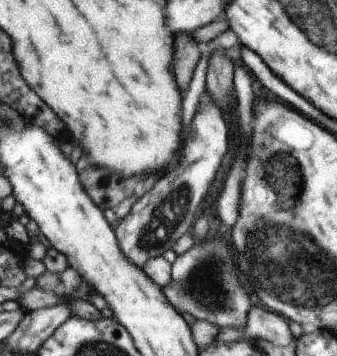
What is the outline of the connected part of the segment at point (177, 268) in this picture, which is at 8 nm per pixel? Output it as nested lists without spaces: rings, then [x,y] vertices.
[[[205,238],[205,240],[196,240],[193,246],[175,257],[175,262],[170,264],[171,282],[162,288],[166,298],[171,306],[175,306],[175,310],[179,310],[179,314],[189,314],[195,320],[207,320],[218,330],[220,328],[242,329],[245,326],[247,312],[249,312],[249,296],[241,288],[241,284],[235,278],[235,260],[233,260],[233,252],[229,252],[229,247],[224,240],[220,238]]]

